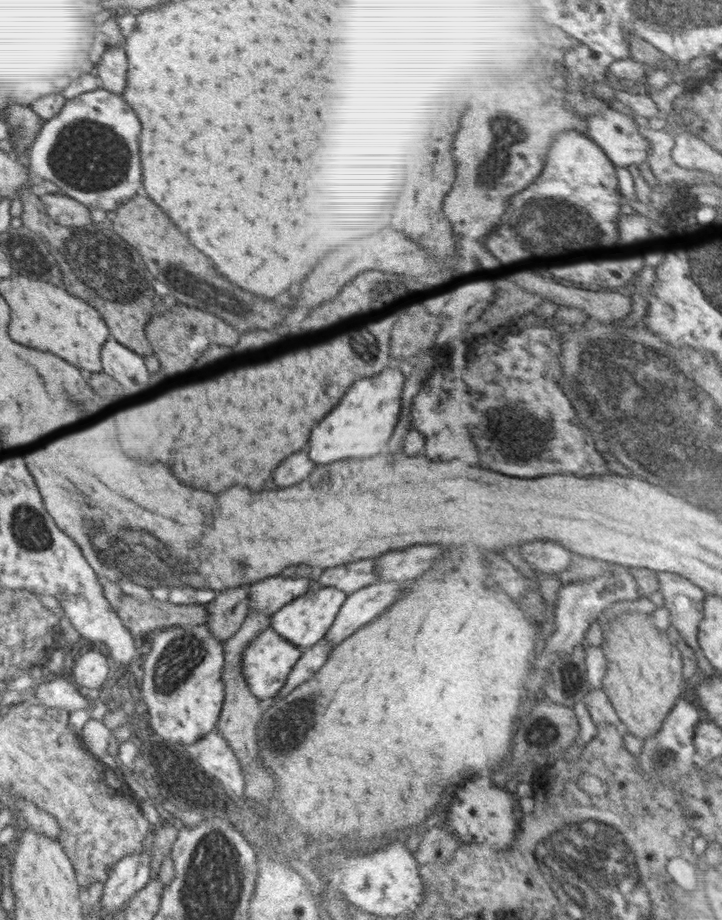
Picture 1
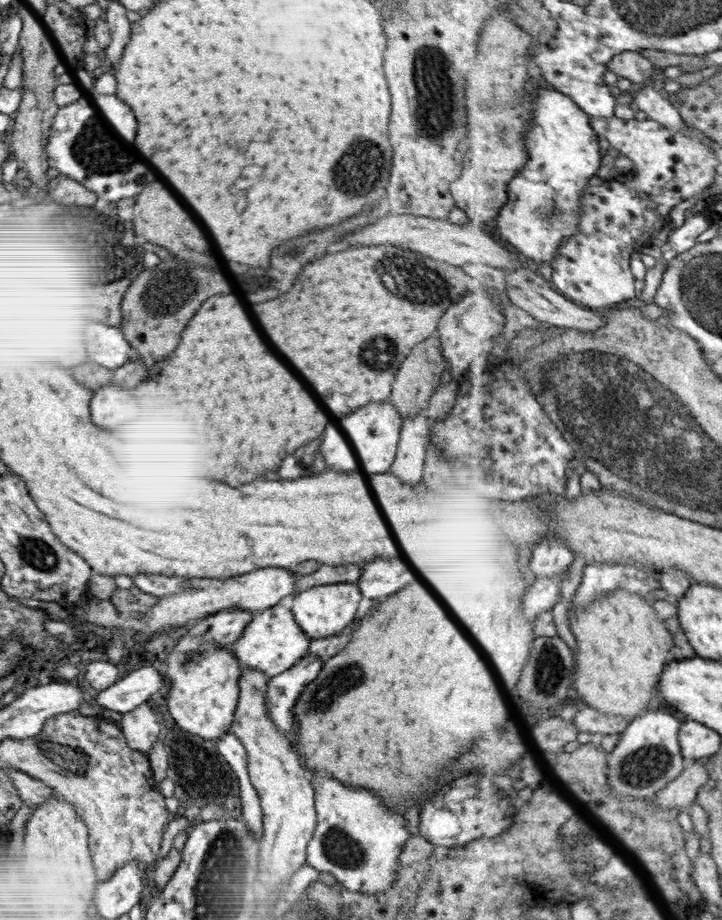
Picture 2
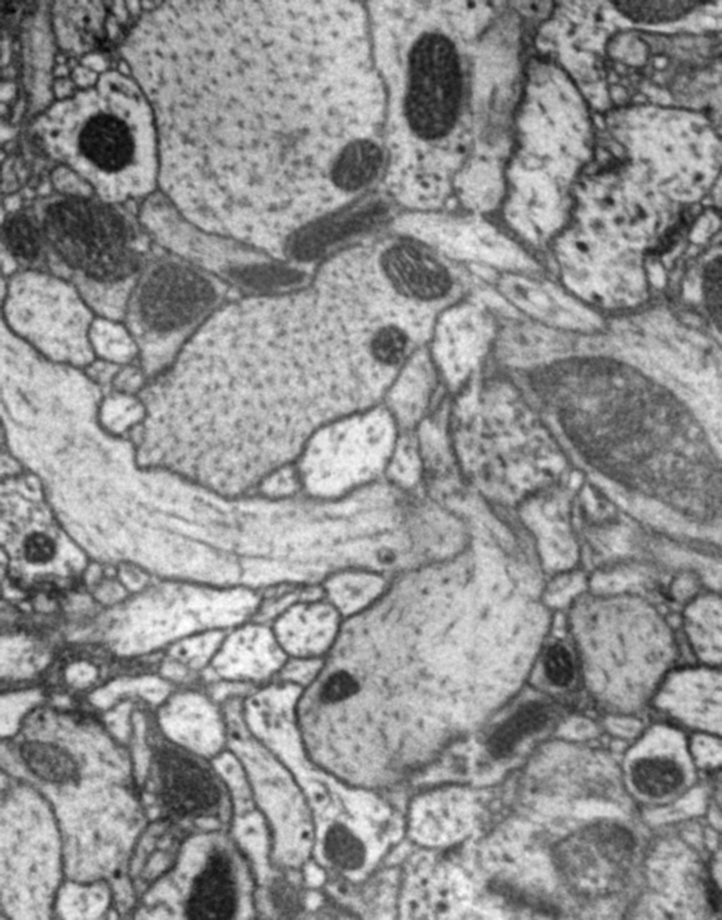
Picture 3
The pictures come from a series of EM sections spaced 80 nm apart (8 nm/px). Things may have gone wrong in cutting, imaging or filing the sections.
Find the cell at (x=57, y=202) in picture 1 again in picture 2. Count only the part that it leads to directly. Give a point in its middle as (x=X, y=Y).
(x=65, y=193)

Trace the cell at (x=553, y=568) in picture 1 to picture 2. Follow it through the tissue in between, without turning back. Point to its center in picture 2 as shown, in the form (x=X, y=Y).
(x=550, y=558)

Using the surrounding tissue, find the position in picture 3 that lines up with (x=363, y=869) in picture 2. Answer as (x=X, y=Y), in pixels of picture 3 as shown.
(x=362, y=871)

